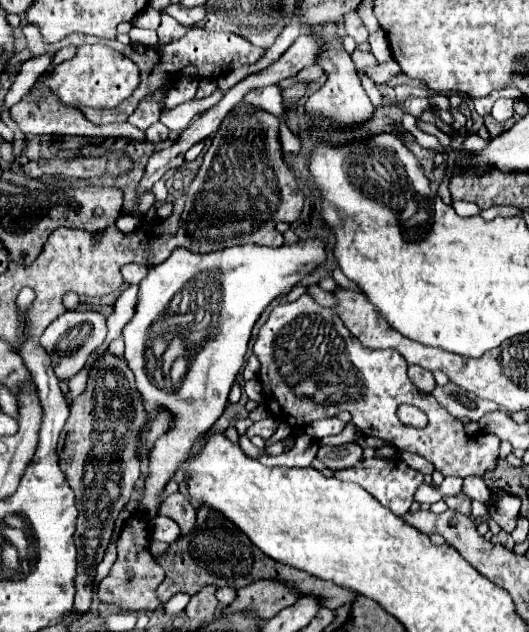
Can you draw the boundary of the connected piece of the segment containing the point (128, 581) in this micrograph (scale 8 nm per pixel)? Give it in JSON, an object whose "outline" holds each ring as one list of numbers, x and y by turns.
{"outline":[[130,518,118,538,118,560,114,562,110,574,98,584,98,596,102,602,112,604,126,612,146,612,152,614,160,602,156,598,156,588,164,580,164,570,150,556,150,526,144,518]]}

